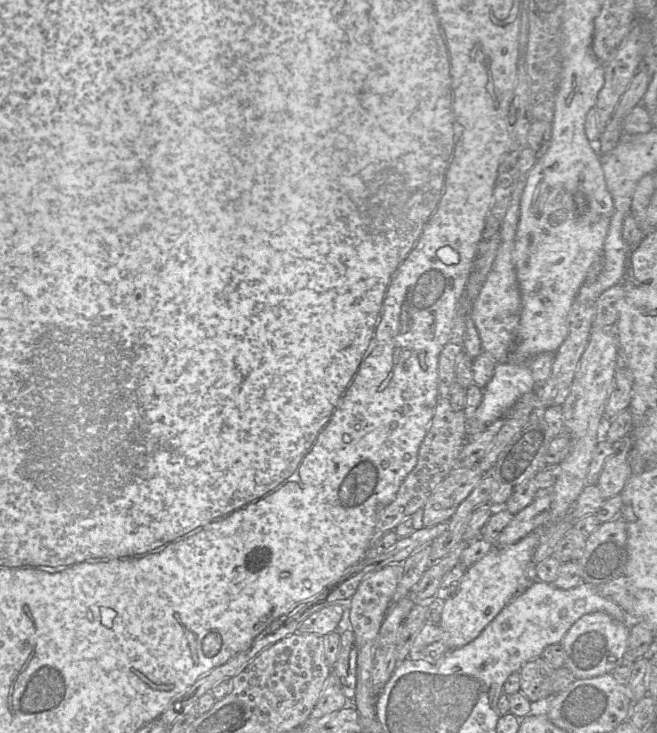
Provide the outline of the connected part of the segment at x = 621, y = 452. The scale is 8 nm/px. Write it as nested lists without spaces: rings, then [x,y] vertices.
[[[626,435],[612,446],[612,452],[607,457],[596,484],[605,500],[619,495],[626,484],[632,445],[632,436]]]

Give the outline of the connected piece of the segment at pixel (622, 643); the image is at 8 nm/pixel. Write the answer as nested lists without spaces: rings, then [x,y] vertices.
[[[605,612],[583,615],[564,635],[561,645],[565,651],[565,666],[576,679],[586,679],[612,673],[623,657],[630,635],[630,625]]]

